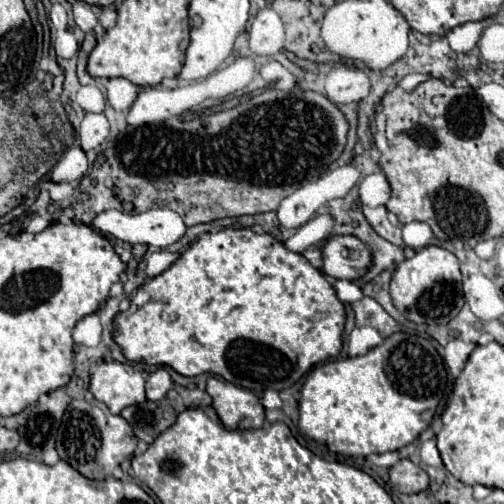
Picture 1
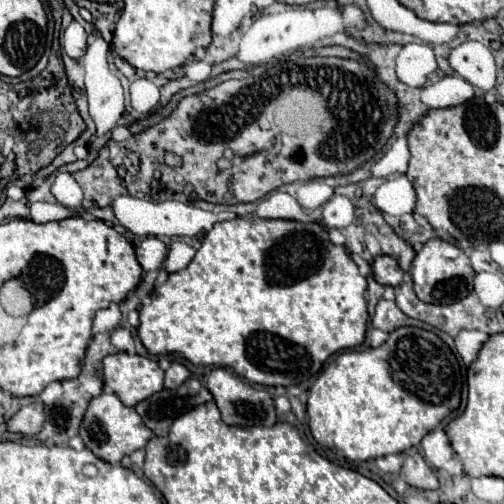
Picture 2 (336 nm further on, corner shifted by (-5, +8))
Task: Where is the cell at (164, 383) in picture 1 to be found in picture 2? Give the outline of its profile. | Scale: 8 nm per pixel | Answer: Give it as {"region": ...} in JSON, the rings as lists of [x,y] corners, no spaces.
{"region":[[[171,362],[165,372],[165,388],[179,388],[189,378],[189,370],[181,362]]]}

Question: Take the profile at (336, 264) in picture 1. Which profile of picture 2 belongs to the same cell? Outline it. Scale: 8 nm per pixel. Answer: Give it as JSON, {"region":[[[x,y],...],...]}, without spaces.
{"region":[[[377,256],[377,260],[371,262],[371,274],[383,286],[397,286],[403,280],[403,270],[393,256]]]}

